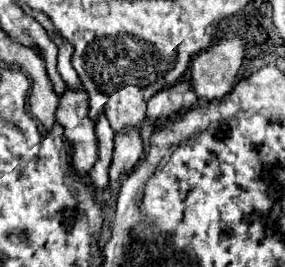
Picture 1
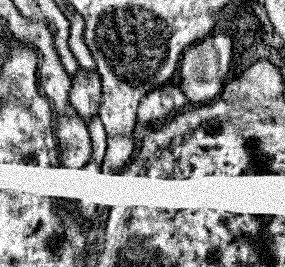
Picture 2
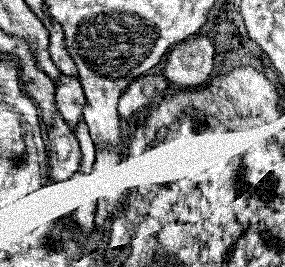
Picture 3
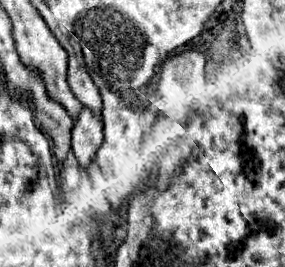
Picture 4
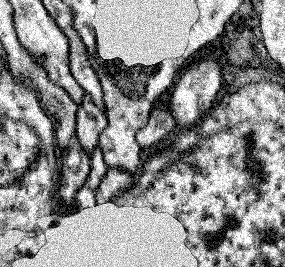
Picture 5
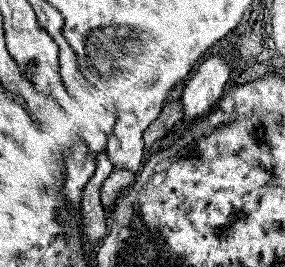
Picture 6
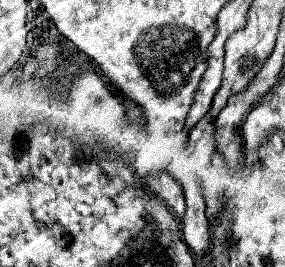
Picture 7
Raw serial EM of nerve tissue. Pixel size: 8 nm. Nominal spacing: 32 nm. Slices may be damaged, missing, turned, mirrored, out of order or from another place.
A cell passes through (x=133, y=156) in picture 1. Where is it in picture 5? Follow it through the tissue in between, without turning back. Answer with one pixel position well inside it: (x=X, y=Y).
(x=117, y=180)

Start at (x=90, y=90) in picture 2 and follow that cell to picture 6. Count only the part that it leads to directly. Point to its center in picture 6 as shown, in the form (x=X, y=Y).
(x=97, y=123)

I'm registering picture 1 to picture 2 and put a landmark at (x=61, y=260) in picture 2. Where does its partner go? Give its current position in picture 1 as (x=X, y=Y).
(x=73, y=232)

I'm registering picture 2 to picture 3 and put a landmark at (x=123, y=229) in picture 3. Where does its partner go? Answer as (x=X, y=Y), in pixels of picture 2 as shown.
(x=120, y=213)

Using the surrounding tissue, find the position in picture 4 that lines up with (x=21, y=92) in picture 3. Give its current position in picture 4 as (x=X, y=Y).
(x=34, y=126)

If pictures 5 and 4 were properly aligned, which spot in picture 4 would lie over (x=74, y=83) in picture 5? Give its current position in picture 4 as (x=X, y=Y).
(x=72, y=99)

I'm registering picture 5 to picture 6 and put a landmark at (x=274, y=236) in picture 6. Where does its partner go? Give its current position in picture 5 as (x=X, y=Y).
(x=264, y=246)

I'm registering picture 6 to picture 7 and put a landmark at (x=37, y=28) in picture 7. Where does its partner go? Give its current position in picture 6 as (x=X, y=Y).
(x=261, y=19)

